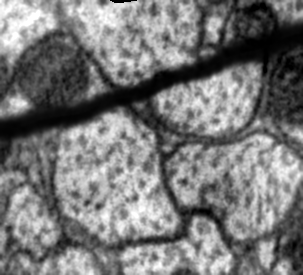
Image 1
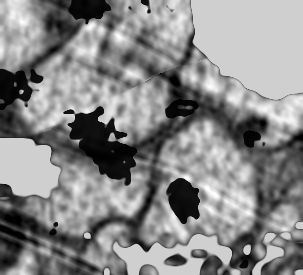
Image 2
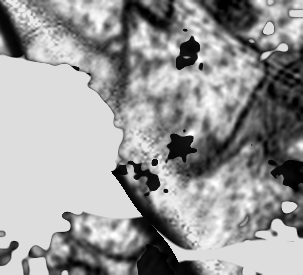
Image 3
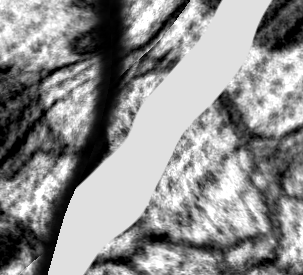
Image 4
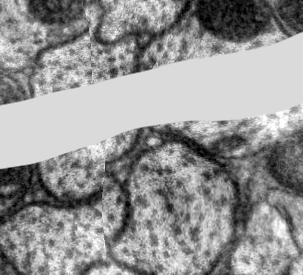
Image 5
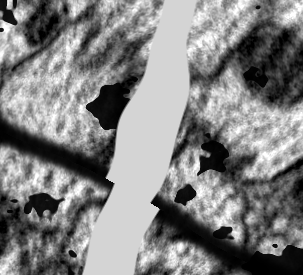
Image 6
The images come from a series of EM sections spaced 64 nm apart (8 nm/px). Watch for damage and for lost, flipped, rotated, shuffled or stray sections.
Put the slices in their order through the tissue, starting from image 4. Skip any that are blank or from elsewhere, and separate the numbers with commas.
4, 3, 6, 2, 1, 5

